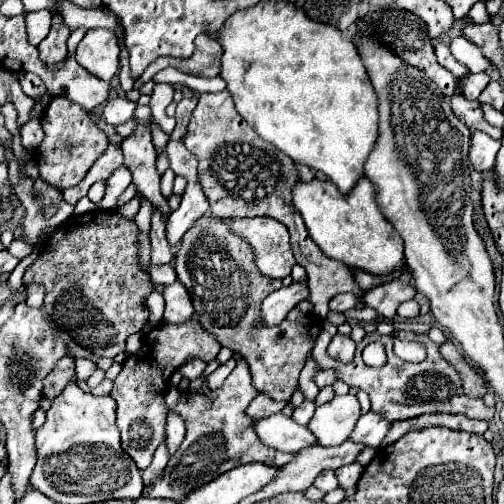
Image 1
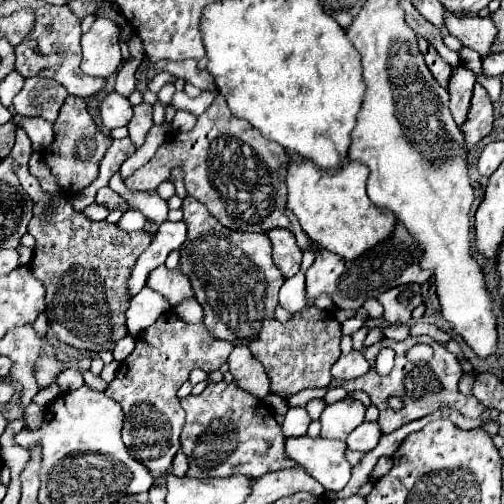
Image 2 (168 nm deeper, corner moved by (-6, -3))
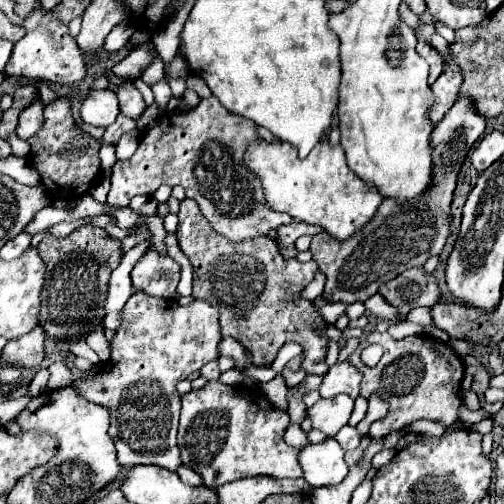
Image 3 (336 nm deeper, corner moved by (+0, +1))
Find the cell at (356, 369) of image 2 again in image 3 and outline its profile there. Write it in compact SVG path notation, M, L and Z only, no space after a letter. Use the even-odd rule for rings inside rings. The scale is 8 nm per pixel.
M347 362L331 366L321 382L321 398L333 398L337 394L349 394L353 400L359 396L359 382L361 374Z

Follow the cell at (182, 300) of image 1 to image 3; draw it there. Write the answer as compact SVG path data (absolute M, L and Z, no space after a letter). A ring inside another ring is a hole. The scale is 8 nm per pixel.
M149 248L145 256L135 264L131 282L135 290L149 292L157 298L175 298L181 266L171 258Z

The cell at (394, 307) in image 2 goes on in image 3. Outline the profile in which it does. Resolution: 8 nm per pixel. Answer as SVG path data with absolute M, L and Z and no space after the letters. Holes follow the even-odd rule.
M411 268L401 272L401 276L381 284L379 294L385 296L389 304L399 308L401 316L405 318L409 310L417 306L433 306L441 298L441 290L433 274L427 274L421 268Z

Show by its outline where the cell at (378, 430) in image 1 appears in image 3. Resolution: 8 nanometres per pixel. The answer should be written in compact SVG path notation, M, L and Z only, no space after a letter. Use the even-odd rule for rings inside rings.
M343 426L341 432L337 432L337 436L333 436L333 438L339 442L339 446L343 450L355 450L359 446L359 442L361 442L361 436L351 426Z

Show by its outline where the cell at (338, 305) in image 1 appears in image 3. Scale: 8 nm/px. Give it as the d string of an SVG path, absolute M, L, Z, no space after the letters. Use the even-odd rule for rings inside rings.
M375 294L371 296L367 302L365 302L369 314L373 314L375 318L381 318L381 320L391 320L391 322L401 322L403 318L399 316L397 308L393 308L391 304L387 304L387 300L381 296L381 294Z

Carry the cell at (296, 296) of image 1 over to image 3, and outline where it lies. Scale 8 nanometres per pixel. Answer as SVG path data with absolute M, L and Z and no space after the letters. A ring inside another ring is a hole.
M459 98L445 118L433 128L435 132L429 138L433 148L433 192L425 192L421 200L413 204L397 204L397 200L383 200L377 214L365 228L357 230L349 240L333 240L327 232L313 236L311 254L319 270L327 276L323 298L327 302L365 302L373 296L383 282L393 280L407 268L423 266L431 256L441 254L451 226L451 200L457 186L457 176L461 164L465 162L471 146L485 132L485 118L473 110L473 102Z

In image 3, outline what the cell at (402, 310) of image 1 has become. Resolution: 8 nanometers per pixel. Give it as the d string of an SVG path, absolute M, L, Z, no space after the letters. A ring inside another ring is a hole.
M415 308L413 312L407 314L409 316L409 322L415 322L419 324L427 334L431 334L431 328L433 328L433 322L431 322L431 314L429 314L429 308Z

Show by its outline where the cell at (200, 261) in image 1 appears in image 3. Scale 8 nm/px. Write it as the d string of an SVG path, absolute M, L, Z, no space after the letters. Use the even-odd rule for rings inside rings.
M189 198L181 202L177 240L181 252L193 264L193 298L219 308L221 334L231 336L249 348L253 352L255 366L273 362L285 342L299 342L305 356L301 368L319 376L327 372L325 346L329 340L315 334L315 328L325 328L327 324L315 310L313 302L299 298L301 290L317 272L317 264L313 260L305 264L297 258L285 260L269 236L239 244L229 242L211 228L205 216L201 216L197 204Z

